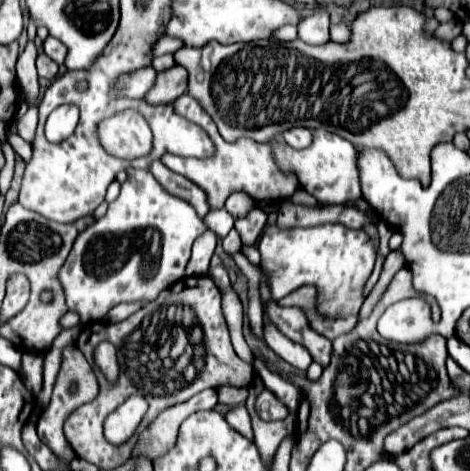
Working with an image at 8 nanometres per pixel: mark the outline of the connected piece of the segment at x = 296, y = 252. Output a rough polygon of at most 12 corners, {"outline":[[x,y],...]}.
{"outline":[[341,224],[279,230],[257,244],[272,297],[319,290],[325,318],[363,304],[375,246]]}

